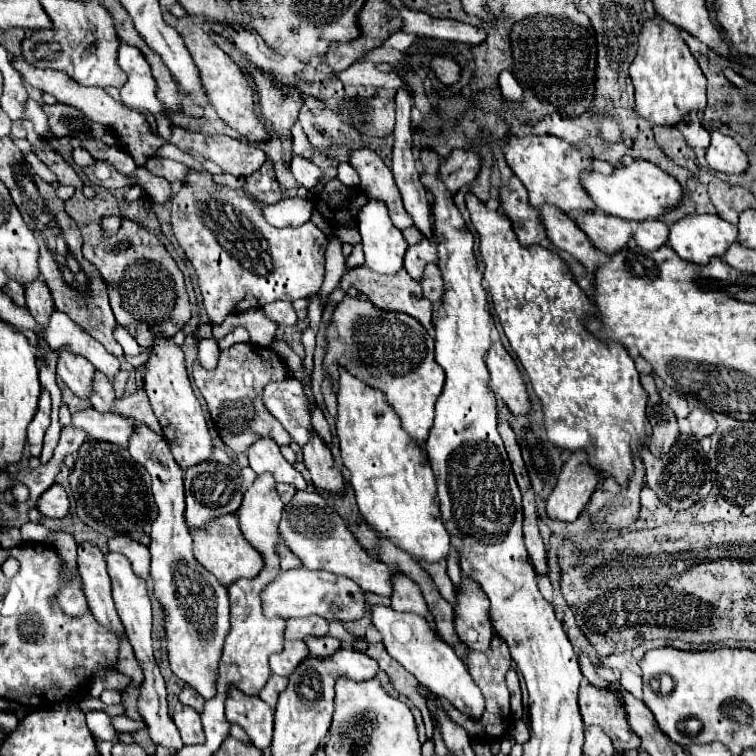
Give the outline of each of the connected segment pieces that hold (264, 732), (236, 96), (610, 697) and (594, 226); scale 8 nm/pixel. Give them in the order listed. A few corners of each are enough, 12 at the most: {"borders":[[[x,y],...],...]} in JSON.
{"borders":[[[227,689],[225,717],[257,749],[271,745],[273,709],[259,697]],[[187,15],[181,33],[215,113],[253,143],[271,139],[241,67]],[[583,683],[583,723],[599,725],[617,753],[639,749],[619,691]],[[571,213],[591,243],[613,255],[633,239],[631,223],[605,213]]]}

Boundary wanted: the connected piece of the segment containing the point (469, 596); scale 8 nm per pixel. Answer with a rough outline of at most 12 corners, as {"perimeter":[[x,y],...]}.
{"perimeter":[[463,575],[455,627],[469,649],[493,639],[487,595]]}

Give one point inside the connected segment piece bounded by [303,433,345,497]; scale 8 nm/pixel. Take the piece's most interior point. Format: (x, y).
(325, 475)

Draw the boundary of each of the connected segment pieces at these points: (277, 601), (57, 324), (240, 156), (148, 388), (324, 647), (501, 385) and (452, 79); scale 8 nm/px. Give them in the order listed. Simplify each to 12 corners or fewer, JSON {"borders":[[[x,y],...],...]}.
{"borders":[[[281,571],[263,591],[267,617],[359,621],[363,589],[343,575]],[[53,311],[41,333],[51,349],[67,345],[109,379],[119,359],[65,313]],[[173,127],[171,143],[235,177],[265,163],[261,149],[231,137]],[[149,347],[143,387],[181,469],[213,443],[181,347]],[[335,637],[305,641],[311,655],[331,657],[341,649]],[[491,345],[487,367],[493,393],[513,415],[527,415],[531,401],[513,357]],[[437,55],[431,69],[441,83],[453,85],[459,81],[461,67],[447,55]]]}

